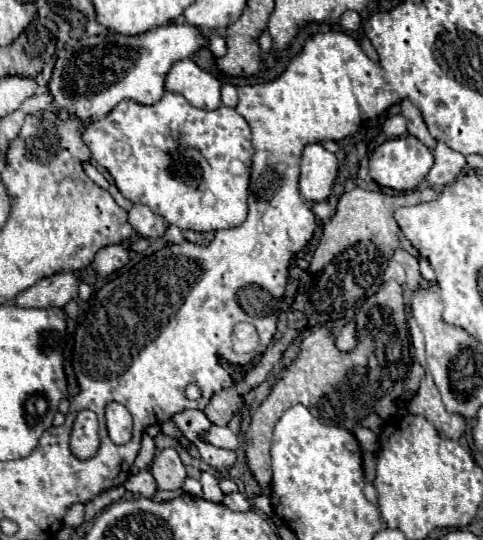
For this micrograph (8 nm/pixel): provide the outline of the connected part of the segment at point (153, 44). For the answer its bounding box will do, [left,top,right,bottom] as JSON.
[48,24,208,120]

